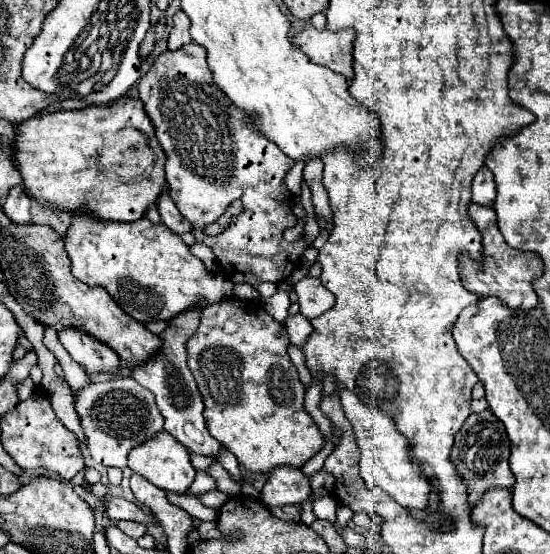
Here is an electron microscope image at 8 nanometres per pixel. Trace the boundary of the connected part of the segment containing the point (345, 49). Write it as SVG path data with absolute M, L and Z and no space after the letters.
M307 25L303 31L299 31L293 37L293 47L301 49L313 63L321 63L325 67L331 67L333 71L341 73L347 83L353 77L353 39L355 31L351 27L343 31L329 31L321 29L317 31L313 25Z

